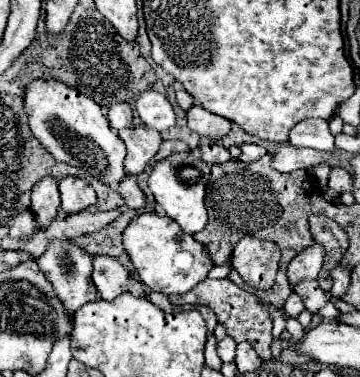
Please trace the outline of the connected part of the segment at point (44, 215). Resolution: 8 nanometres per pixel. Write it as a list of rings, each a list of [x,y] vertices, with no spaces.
[[[43,177],[37,181],[31,189],[31,209],[35,209],[35,221],[37,225],[49,225],[59,211],[59,189],[57,189],[57,179],[55,177]]]

